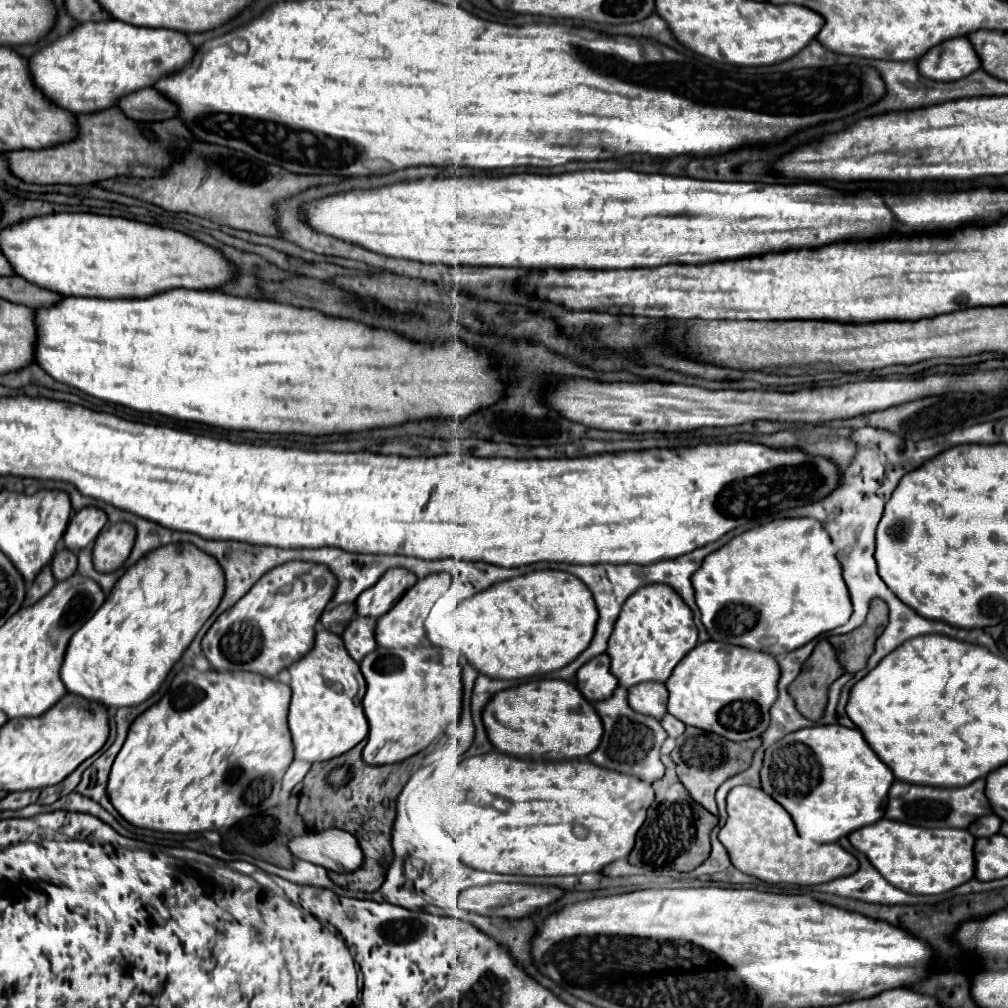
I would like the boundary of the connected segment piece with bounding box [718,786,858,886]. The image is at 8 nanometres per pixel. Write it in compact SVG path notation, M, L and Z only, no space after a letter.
M736 786L728 794L728 820L718 838L726 846L732 864L750 876L764 882L800 884L812 886L850 876L858 870L858 860L846 852L838 842L814 842L798 836L790 814L772 800L762 788Z

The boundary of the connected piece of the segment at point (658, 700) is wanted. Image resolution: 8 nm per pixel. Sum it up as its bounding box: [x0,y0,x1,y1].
[628,682,668,720]

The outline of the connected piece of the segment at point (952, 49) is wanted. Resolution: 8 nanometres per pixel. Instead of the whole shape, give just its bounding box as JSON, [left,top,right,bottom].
[920,36,980,82]

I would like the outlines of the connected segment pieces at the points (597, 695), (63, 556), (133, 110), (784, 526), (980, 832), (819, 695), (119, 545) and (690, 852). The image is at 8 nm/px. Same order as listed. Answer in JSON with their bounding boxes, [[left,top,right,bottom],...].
[[576,654,618,702],[52,548,78,582],[118,88,178,122],[692,518,852,656],[968,814,1002,838],[790,640,844,722],[94,522,136,572],[628,756,718,872]]

